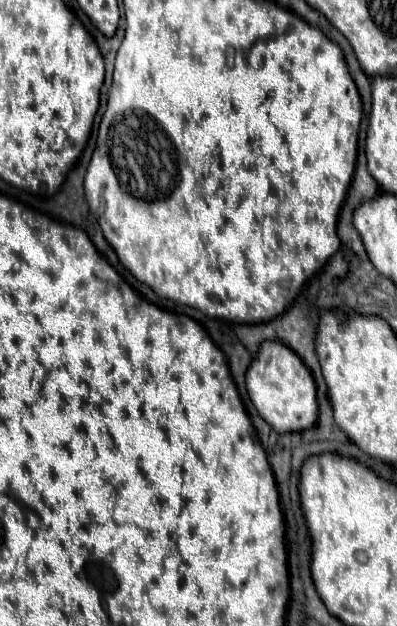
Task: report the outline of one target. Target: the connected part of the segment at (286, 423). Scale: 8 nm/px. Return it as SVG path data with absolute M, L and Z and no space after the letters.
M264 341L246 371L248 395L260 417L278 433L310 429L318 419L316 385L302 359L278 341Z

